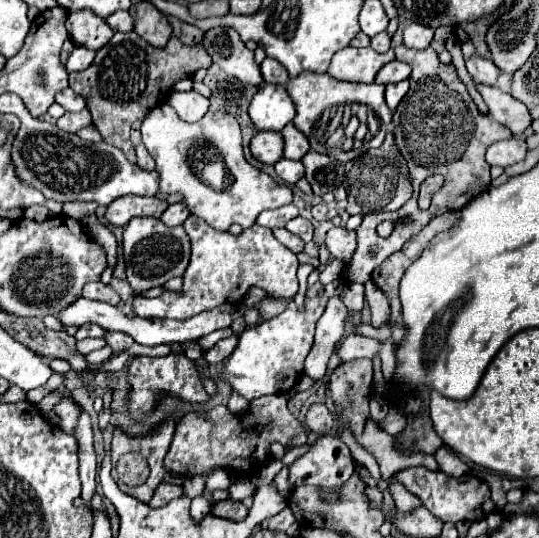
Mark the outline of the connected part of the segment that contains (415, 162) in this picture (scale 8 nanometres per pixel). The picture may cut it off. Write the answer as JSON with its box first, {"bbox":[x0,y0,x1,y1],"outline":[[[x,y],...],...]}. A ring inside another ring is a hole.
{"bbox":[345,46,513,284],"outline":[[[405,46],[395,48],[397,60],[407,62],[413,72],[409,76],[411,88],[407,92],[407,98],[397,106],[393,114],[393,134],[395,134],[395,144],[403,158],[407,160],[409,166],[409,180],[413,186],[413,196],[395,212],[375,212],[363,216],[361,226],[355,230],[357,232],[357,248],[355,254],[351,256],[351,264],[345,266],[345,280],[347,282],[361,282],[365,284],[371,280],[371,272],[375,266],[379,266],[389,254],[397,252],[403,248],[403,244],[419,234],[423,226],[429,224],[429,220],[439,214],[439,212],[451,212],[451,210],[461,210],[471,198],[477,194],[485,192],[491,184],[489,176],[489,164],[485,160],[485,150],[505,138],[513,138],[511,130],[507,126],[495,122],[491,114],[481,114],[467,94],[467,88],[457,76],[455,66],[445,66],[439,62],[437,52],[433,48],[425,50],[409,50]],[[429,174],[441,174],[445,178],[443,188],[433,196],[429,210],[419,210],[417,198],[419,198],[419,186],[423,178]],[[409,214],[413,218],[411,224],[397,224],[393,234],[389,238],[381,238],[375,232],[375,226],[383,220],[399,220],[401,216]],[[377,246],[377,256],[369,256],[369,248]]]}

